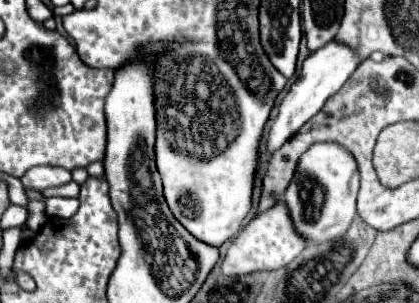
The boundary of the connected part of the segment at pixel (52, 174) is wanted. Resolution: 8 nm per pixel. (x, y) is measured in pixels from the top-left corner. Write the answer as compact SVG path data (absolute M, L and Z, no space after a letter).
M33 167L21 177L23 187L35 189L35 191L59 187L59 185L65 185L71 180L71 172L61 167Z

